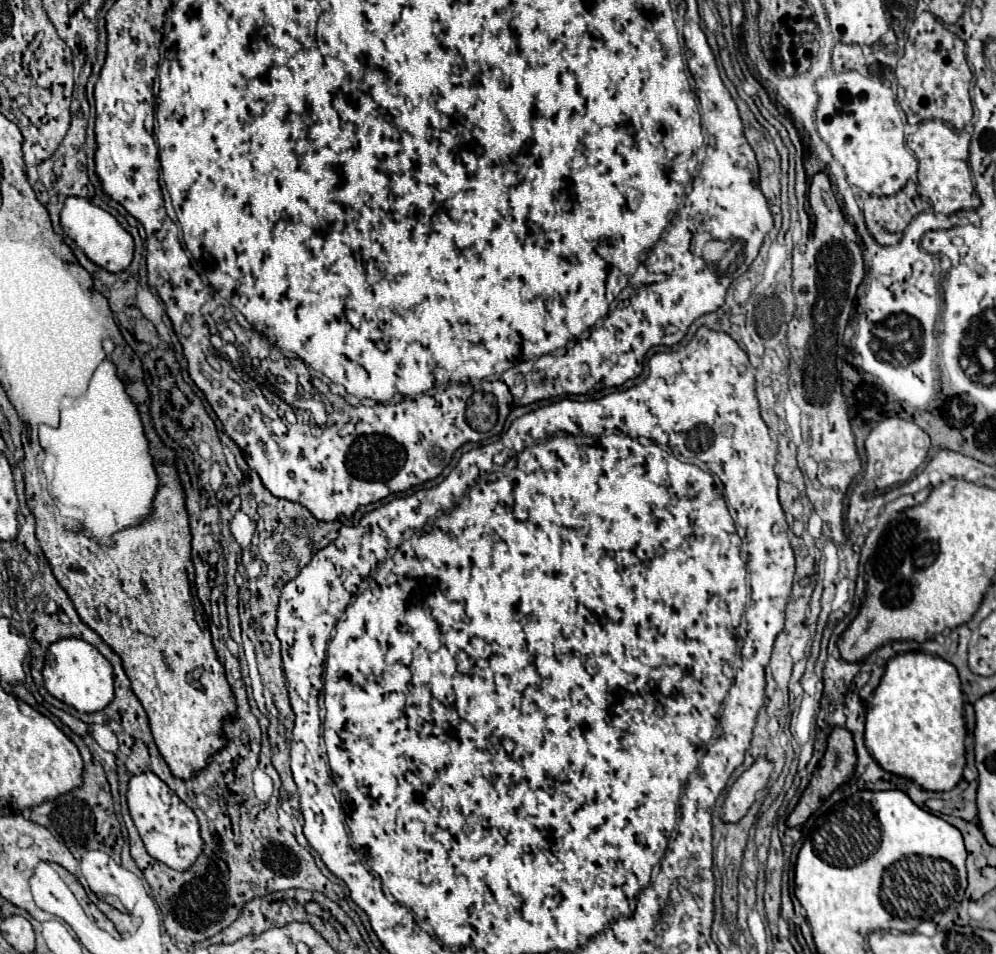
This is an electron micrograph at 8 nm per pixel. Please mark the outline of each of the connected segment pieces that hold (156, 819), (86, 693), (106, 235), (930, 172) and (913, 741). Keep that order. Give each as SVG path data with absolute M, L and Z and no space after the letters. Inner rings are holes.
M152 771L134 775L128 783L128 807L146 851L156 861L166 863L176 871L184 871L194 865L204 849L198 819L194 811L184 801L180 801L180 797L160 777L156 777Z
M60 639L50 645L44 665L44 683L52 697L72 705L80 713L102 711L114 699L114 671L102 653L82 639Z
M68 197L68 201L64 201L60 221L62 221L64 233L70 239L74 239L74 243L86 253L86 257L90 261L108 269L110 273L120 273L120 271L128 269L128 265L132 261L132 253L134 253L134 241L132 241L130 233L126 229L122 229L120 223L108 211L96 207L86 197Z
M939 119L921 123L916 133L908 135L908 147L918 159L920 195L928 199L938 213L952 215L956 211L976 209L980 205L968 167L968 145L970 135L966 131L958 131Z
M902 653L890 659L880 685L866 705L866 747L878 765L888 773L912 779L928 791L950 791L962 779L966 765L964 739L964 695L956 667L942 657L926 653Z

